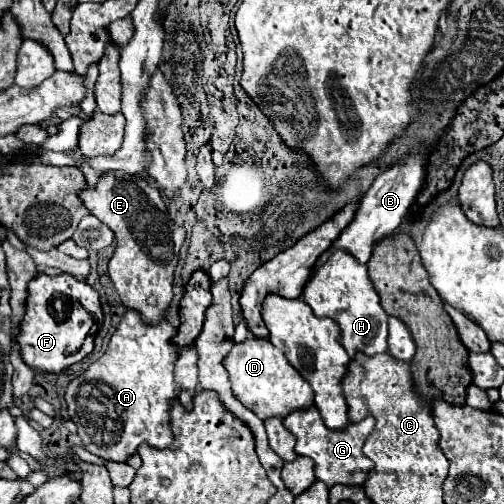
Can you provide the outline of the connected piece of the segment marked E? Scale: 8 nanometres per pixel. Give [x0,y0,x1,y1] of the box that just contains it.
[79,171,185,323]

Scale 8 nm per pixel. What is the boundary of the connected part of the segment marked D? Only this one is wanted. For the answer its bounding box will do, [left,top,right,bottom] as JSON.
[223,335,313,417]

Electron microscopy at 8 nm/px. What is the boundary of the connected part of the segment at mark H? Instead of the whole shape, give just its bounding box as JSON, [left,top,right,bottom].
[301,251,387,357]

